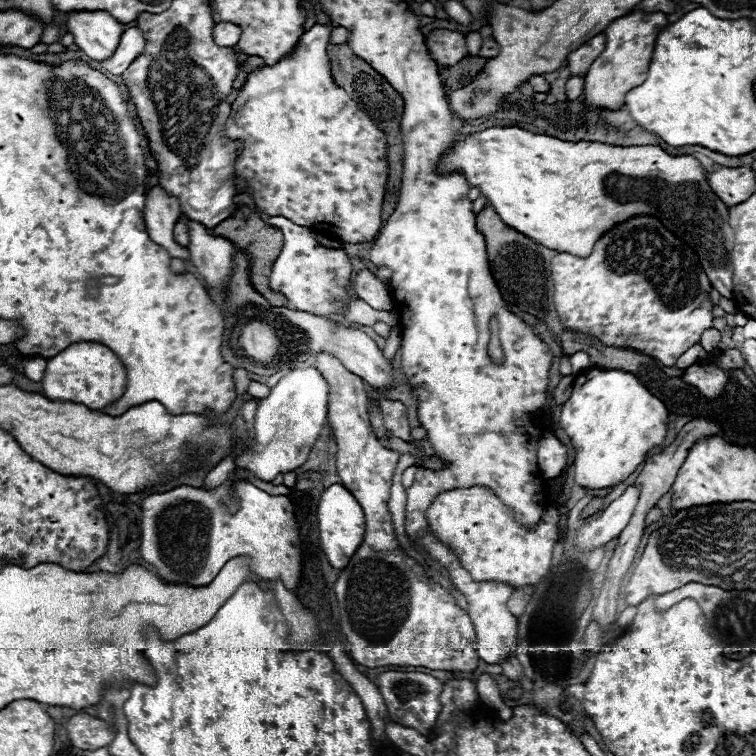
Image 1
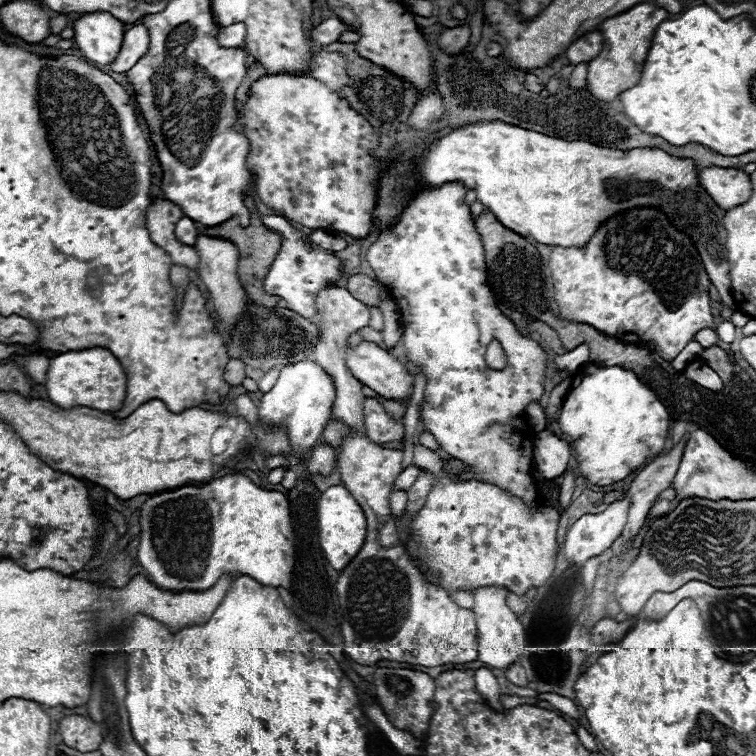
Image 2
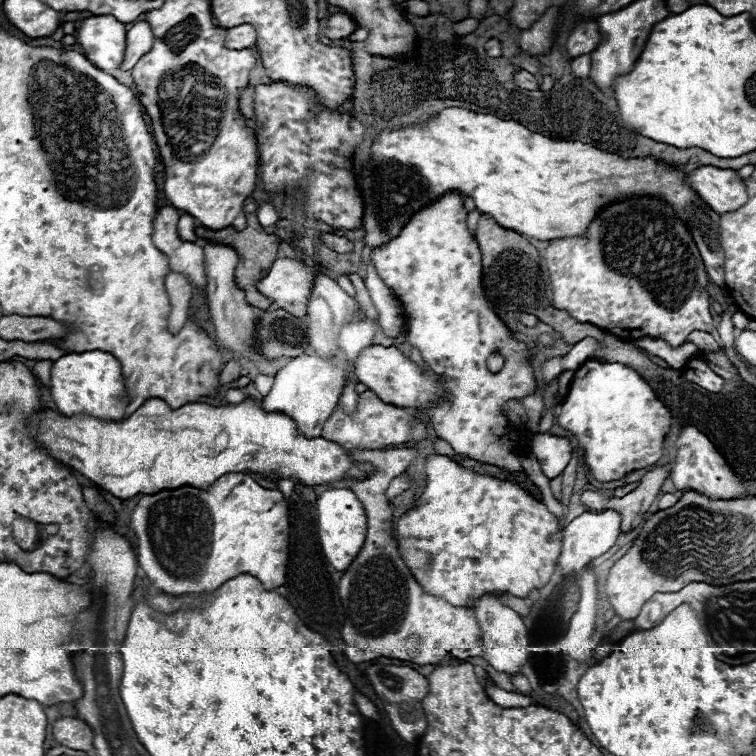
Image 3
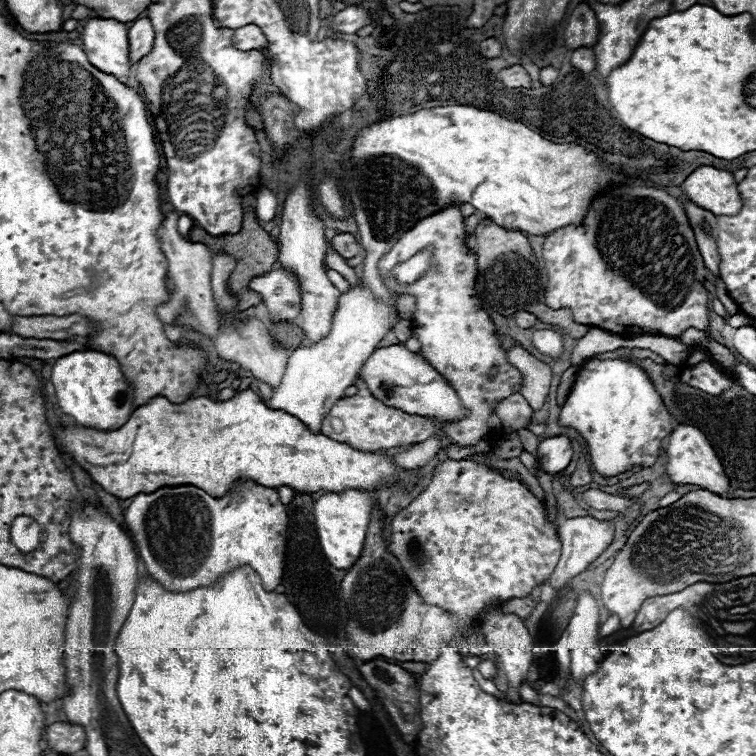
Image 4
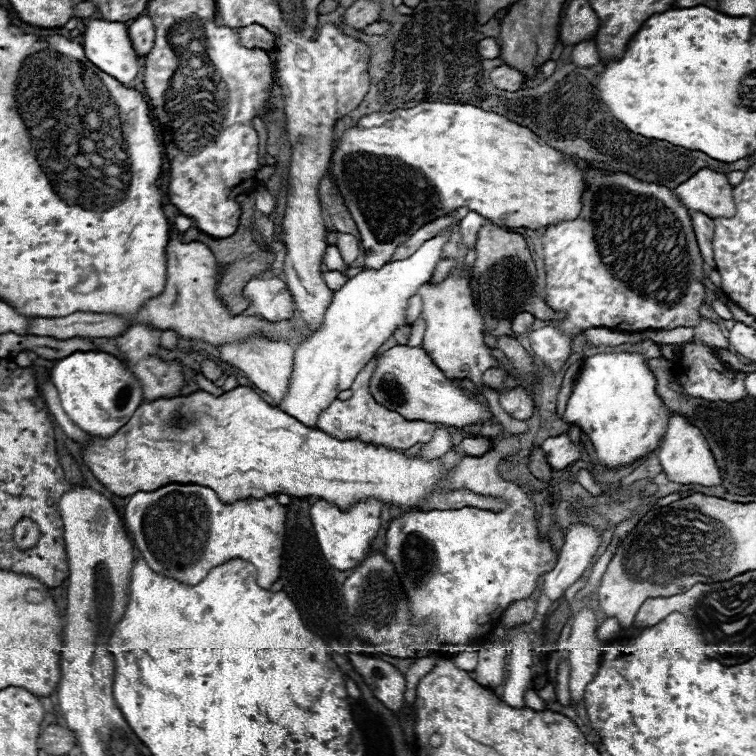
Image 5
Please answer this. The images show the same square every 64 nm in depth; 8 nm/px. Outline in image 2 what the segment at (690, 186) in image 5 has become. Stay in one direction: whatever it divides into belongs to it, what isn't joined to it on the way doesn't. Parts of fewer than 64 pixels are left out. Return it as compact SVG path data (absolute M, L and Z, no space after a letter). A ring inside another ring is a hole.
M700 168L698 180L700 186L710 194L710 198L714 198L718 206L722 206L722 210L732 210L734 206L740 206L752 194L750 176L738 168Z

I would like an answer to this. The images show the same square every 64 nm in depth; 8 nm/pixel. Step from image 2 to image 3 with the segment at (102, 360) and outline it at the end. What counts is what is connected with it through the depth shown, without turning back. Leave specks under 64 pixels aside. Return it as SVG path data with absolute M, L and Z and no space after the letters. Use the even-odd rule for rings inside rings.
M90 350L90 352L72 352L64 354L52 364L52 400L58 408L58 412L66 416L94 416L102 420L114 420L120 422L126 418L126 406L128 406L128 392L122 376L120 362L102 350Z

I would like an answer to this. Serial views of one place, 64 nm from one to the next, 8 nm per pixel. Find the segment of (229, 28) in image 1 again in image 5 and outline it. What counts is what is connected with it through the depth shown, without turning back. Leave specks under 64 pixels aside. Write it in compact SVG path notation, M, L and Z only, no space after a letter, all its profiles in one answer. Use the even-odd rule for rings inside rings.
M250 24L250 26L244 26L240 30L240 42L246 46L246 48L262 48L262 50L272 50L274 44L276 44L276 36L272 32L268 32L264 26L258 26L258 24Z

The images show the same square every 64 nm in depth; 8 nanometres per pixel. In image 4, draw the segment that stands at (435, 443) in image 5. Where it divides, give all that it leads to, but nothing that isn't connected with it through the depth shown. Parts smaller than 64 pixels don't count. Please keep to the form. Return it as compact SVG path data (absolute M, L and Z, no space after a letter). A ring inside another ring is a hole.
M432 436L426 442L414 444L408 452L396 454L394 458L402 468L414 468L428 464L438 452L442 452L442 436Z

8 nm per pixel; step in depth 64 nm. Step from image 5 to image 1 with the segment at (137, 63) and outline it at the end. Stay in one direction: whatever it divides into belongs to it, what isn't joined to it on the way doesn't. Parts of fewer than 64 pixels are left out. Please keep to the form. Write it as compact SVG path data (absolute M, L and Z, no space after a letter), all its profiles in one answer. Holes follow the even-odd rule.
M104 10L72 12L64 20L64 28L74 36L74 44L96 62L102 62L114 54L124 32L122 24Z

